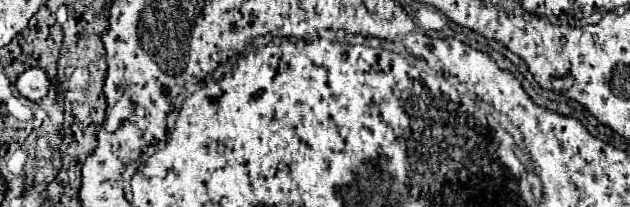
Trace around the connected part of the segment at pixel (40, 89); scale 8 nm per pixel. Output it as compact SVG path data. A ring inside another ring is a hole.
M29 68L17 78L17 88L21 96L31 102L41 102L49 92L49 78L43 68Z

